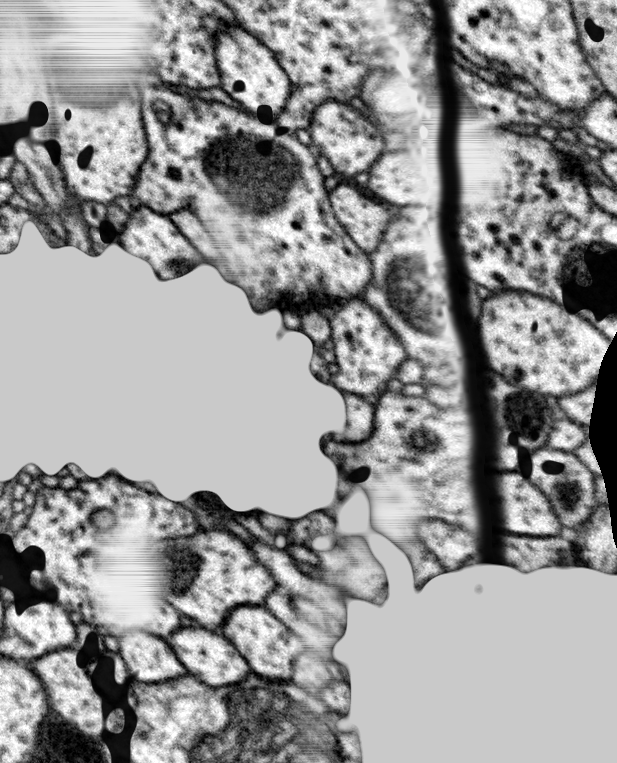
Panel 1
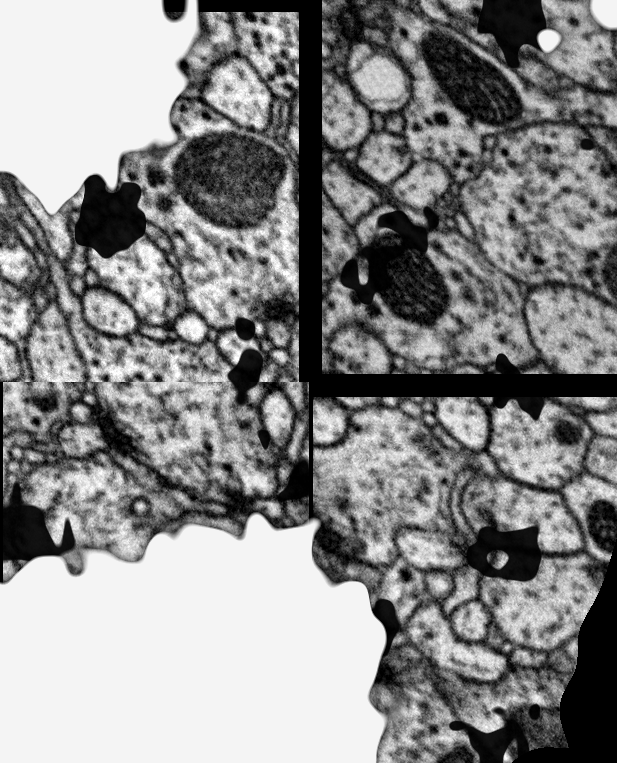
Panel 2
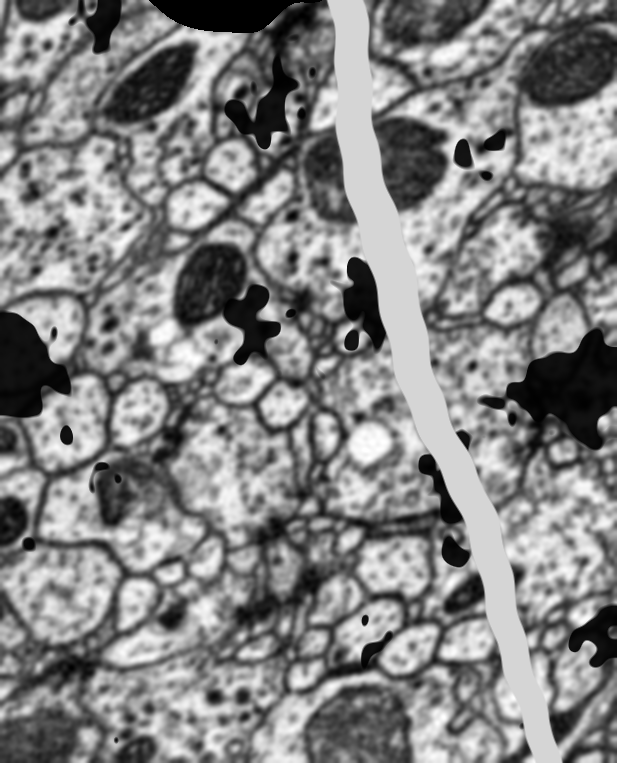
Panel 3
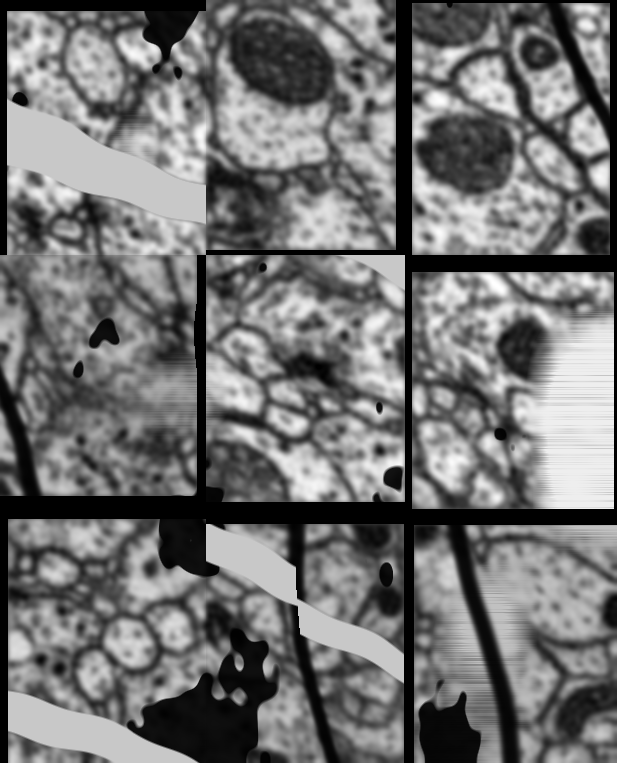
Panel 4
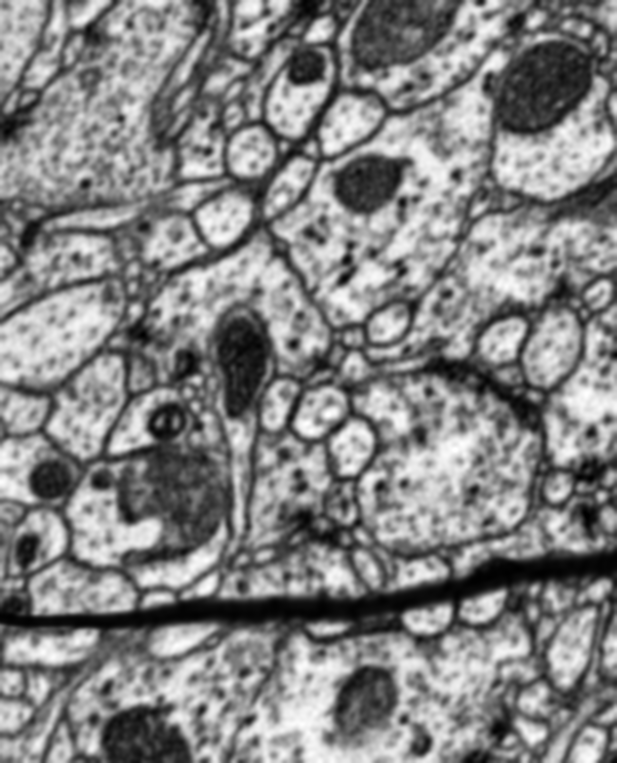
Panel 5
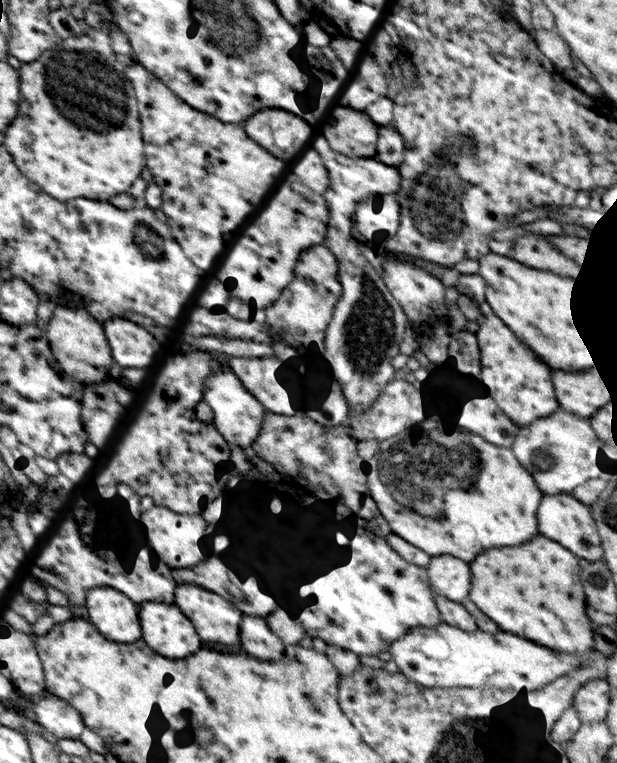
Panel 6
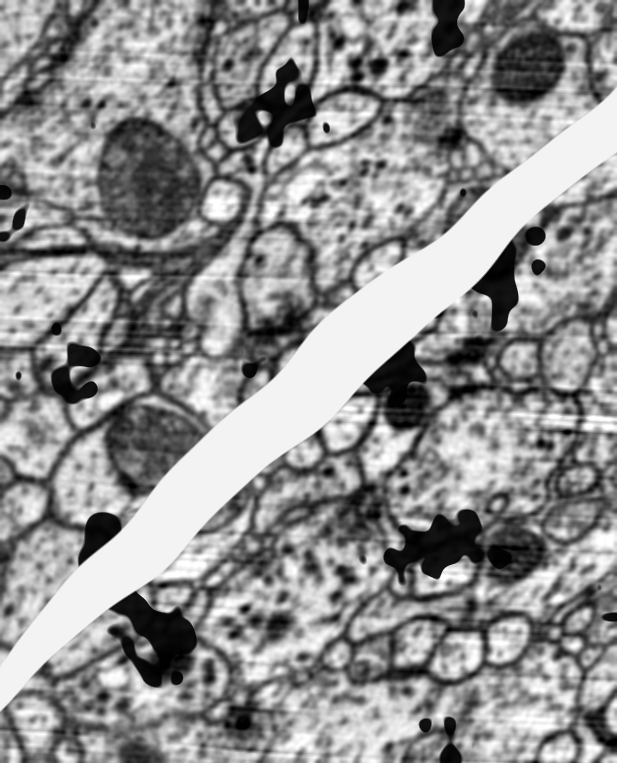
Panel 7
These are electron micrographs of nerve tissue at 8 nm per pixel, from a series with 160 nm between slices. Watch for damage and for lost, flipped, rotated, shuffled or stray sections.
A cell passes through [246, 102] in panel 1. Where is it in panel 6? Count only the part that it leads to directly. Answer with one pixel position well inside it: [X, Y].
[281, 133]

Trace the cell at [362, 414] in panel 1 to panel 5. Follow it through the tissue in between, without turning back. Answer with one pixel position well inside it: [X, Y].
[320, 409]

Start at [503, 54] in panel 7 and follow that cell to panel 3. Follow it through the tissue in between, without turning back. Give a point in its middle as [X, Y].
[576, 108]

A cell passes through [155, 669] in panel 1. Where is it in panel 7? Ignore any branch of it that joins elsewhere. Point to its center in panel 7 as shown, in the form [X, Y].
[505, 639]

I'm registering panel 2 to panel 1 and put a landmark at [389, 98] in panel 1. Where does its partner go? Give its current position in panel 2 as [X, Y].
[377, 84]

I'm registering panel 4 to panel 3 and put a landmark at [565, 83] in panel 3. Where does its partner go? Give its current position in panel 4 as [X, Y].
[288, 74]

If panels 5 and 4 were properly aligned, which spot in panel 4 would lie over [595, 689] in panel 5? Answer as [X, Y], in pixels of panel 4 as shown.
[422, 493]

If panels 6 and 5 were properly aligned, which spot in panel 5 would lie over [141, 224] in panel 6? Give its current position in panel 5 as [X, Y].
[490, 223]

